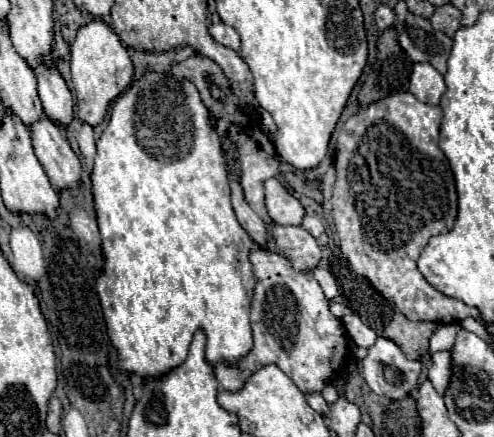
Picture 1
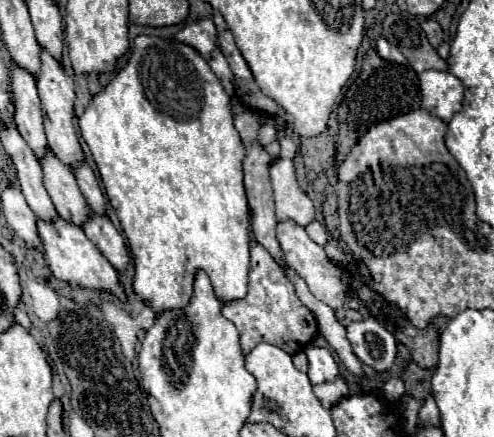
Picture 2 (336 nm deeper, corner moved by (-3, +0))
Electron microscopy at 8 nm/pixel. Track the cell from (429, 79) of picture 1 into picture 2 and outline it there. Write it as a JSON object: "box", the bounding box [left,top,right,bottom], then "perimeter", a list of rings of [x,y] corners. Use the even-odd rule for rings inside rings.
{"box":[419,70,463,124],"perimeter":[[[425,70],[419,74],[421,106],[431,114],[449,124],[449,120],[463,108],[463,84],[451,72]]]}

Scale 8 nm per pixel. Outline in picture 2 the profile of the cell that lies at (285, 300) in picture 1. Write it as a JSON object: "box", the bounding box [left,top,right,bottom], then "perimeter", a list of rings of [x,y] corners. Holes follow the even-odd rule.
{"box":[223,244,317,354],"perimeter":[[[255,244],[251,248],[247,296],[223,304],[223,316],[229,318],[239,328],[241,348],[245,354],[251,352],[261,342],[275,344],[281,350],[295,354],[317,336],[317,322],[313,314],[297,298],[293,284],[285,276],[285,270],[273,260],[273,256],[261,244]]]}

